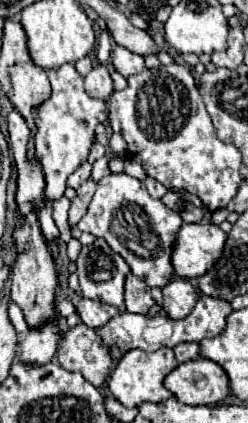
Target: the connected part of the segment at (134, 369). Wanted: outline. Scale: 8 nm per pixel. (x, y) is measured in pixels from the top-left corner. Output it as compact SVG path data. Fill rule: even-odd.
M161 347L153 353L145 353L141 349L131 349L115 367L115 371L109 377L109 389L115 395L115 399L119 403L123 403L125 407L139 407L145 401L165 401L169 397L173 397L165 387L163 387L163 379L177 367L177 359L173 355L173 349L169 347Z

